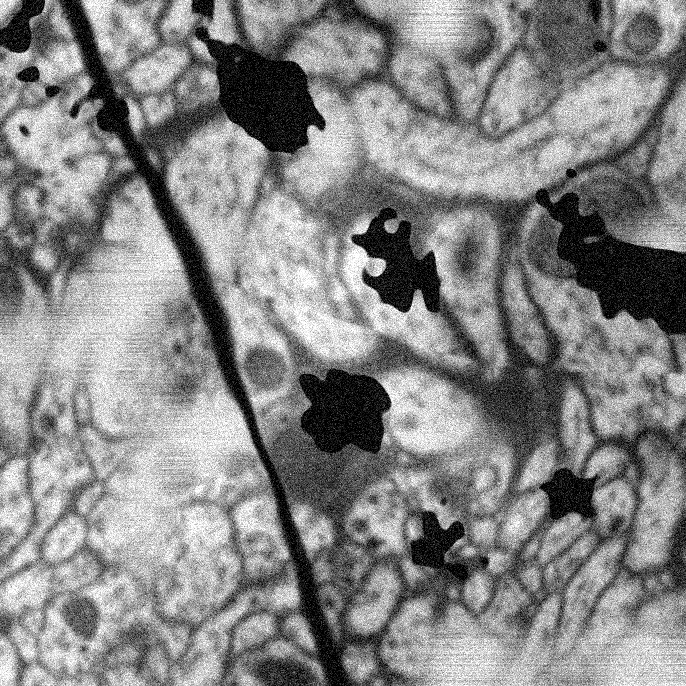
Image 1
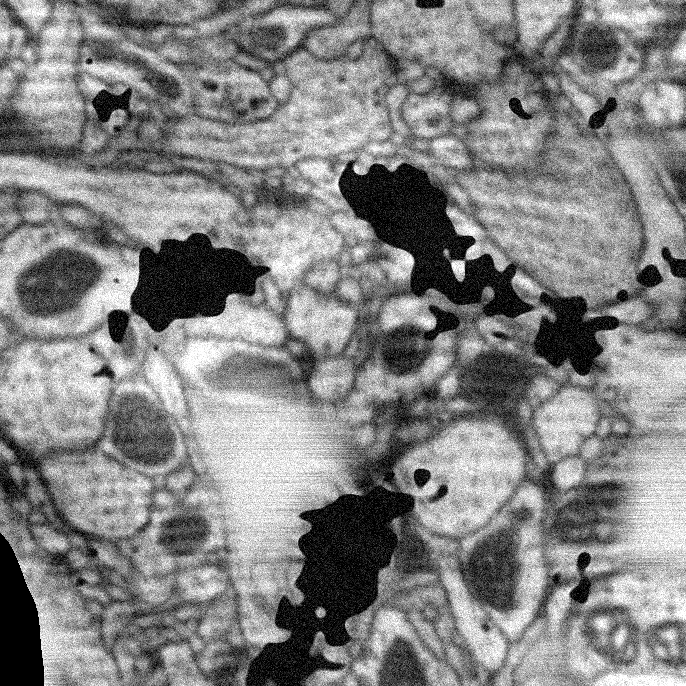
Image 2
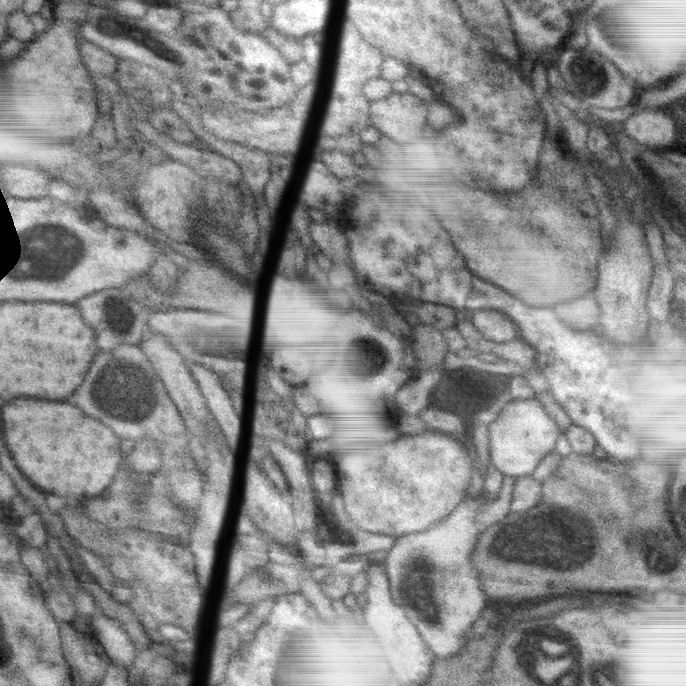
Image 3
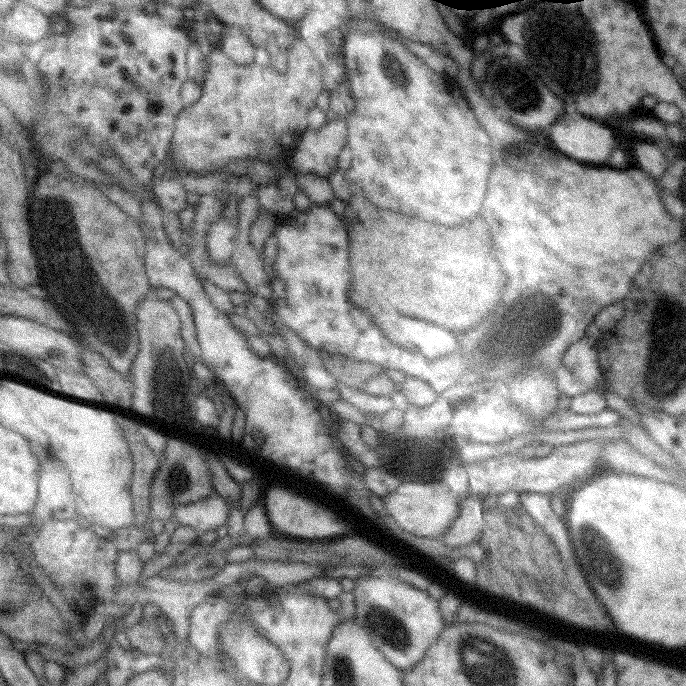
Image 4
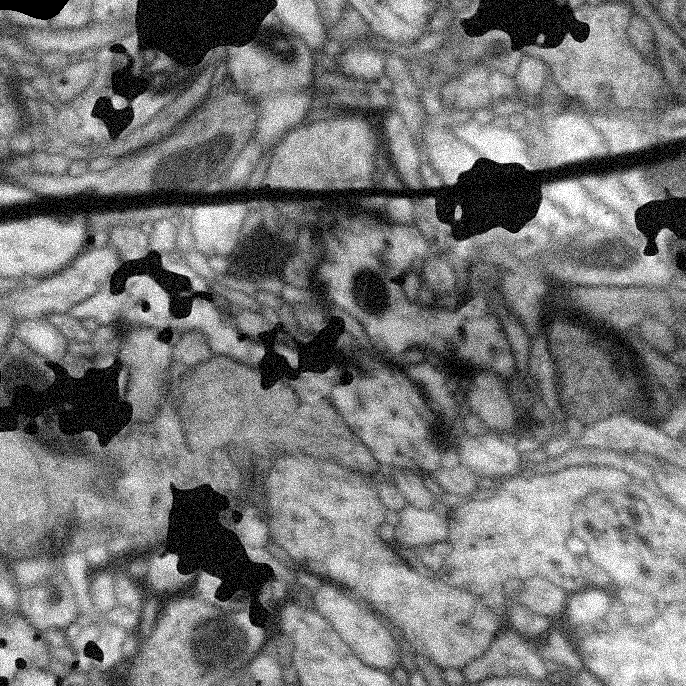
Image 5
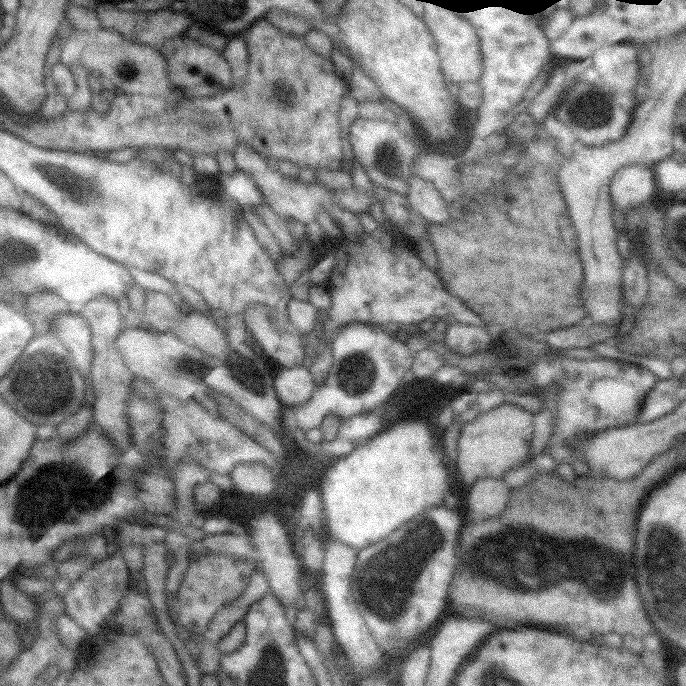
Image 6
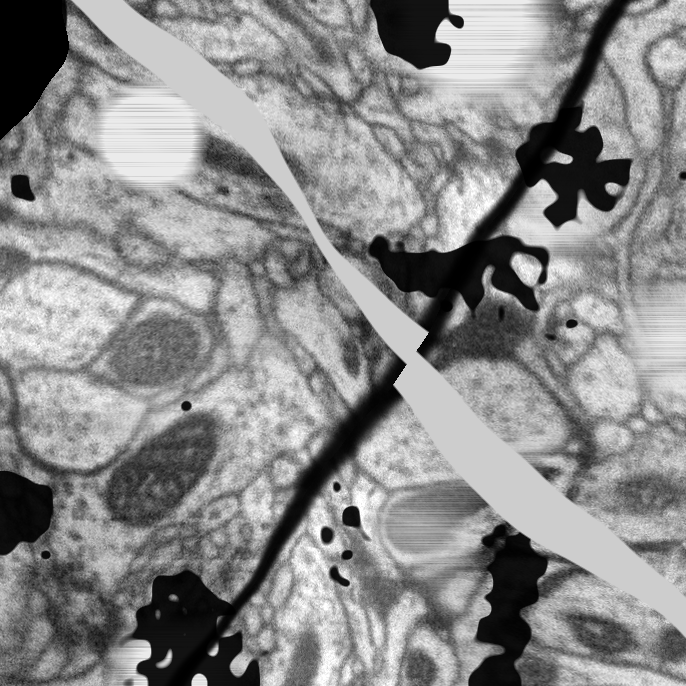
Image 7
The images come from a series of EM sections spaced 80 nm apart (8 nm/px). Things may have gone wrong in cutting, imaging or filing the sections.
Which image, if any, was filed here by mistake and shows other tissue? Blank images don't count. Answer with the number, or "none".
1

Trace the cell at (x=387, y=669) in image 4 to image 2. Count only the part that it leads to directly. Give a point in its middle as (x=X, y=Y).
(x=487, y=644)

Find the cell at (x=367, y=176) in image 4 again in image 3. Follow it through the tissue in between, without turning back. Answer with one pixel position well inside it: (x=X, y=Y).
(x=494, y=147)

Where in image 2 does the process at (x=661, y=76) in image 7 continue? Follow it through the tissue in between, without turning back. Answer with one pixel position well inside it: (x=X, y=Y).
(x=662, y=104)

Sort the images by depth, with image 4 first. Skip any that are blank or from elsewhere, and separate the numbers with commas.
4, 5, 3, 2, 6, 7

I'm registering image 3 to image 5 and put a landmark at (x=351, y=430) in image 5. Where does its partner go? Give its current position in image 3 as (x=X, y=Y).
(x=440, y=228)

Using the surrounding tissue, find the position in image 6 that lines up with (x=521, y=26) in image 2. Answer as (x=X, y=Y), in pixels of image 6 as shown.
(x=485, y=91)

